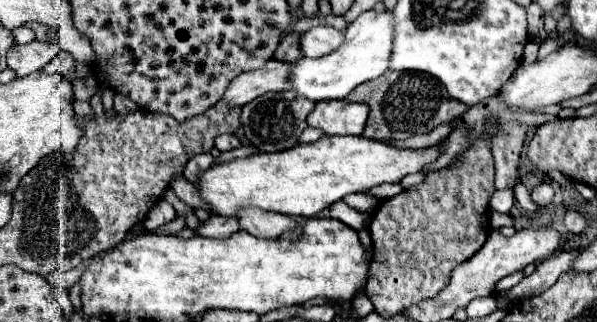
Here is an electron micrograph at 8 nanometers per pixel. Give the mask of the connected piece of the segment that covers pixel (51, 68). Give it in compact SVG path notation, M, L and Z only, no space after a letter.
M60 50L52 62L46 64L43 72L46 74L62 74L64 78L70 80L72 76L72 68L74 68L74 58L70 54L66 54L64 50Z

